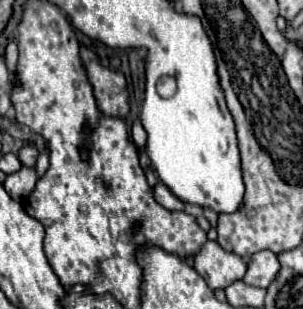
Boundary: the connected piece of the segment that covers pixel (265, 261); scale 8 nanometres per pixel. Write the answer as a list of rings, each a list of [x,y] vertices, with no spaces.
[[[259,250],[249,256],[247,260],[247,272],[243,276],[243,282],[257,288],[267,288],[271,280],[279,272],[279,260],[271,250]]]

